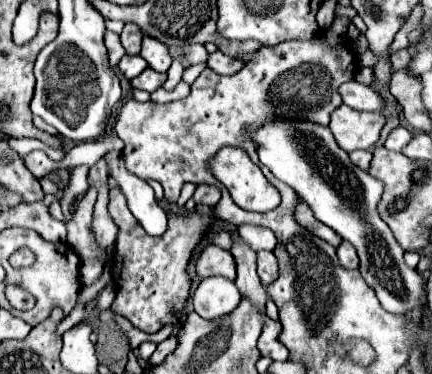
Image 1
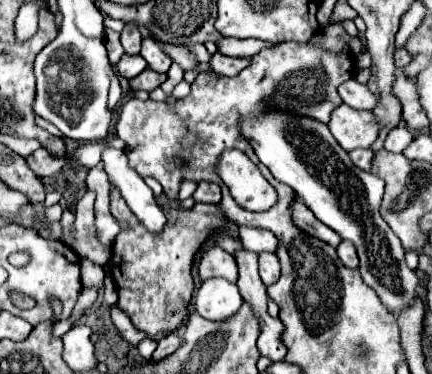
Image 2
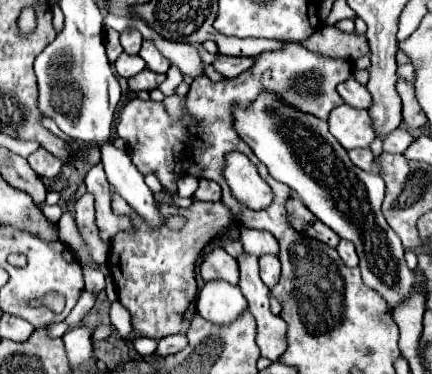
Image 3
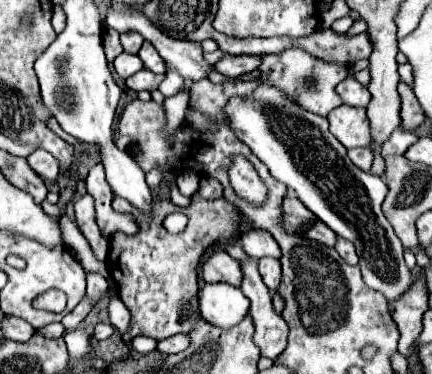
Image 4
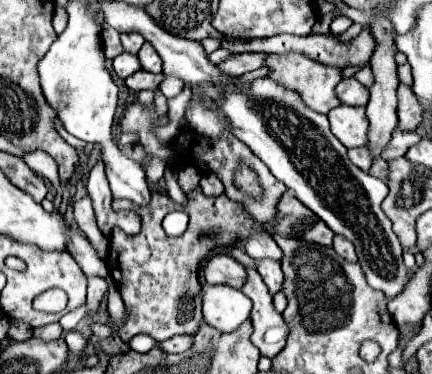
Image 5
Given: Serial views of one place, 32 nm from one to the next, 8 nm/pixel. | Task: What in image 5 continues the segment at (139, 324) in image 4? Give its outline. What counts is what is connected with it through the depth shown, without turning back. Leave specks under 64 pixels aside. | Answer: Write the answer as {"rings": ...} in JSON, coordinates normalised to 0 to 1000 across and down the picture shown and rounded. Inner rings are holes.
{"rings":[[[463,503],[435,519],[431,551],[398,540],[370,513],[356,513],[343,556],[315,556],[296,535],[264,535],[259,556],[269,567],[306,561],[329,583],[329,615],[315,631],[296,631],[282,615],[259,620],[245,690],[250,727],[296,829],[296,861],[287,877],[273,877],[287,914],[315,893],[343,893],[361,914],[389,909],[407,893],[449,893],[468,861],[468,781],[458,754],[463,695],[495,663],[556,652],[565,636],[574,636],[574,626],[597,615],[625,620],[625,610],[597,610],[597,599],[583,599],[583,588],[565,578],[565,556],[556,556],[556,545],[537,545],[537,535],[528,535],[519,519],[505,529],[477,529]],[[403,561],[421,561],[440,578],[440,599],[417,631],[389,631],[375,610],[375,583]]]}

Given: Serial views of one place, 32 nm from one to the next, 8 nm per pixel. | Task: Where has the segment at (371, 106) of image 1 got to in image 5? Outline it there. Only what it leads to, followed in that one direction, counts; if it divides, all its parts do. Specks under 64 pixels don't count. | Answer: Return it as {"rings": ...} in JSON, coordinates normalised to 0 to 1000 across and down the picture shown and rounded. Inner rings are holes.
{"rings":[[[796,209],[778,230],[778,251],[801,283],[847,283],[856,267],[856,246],[824,209]]]}

